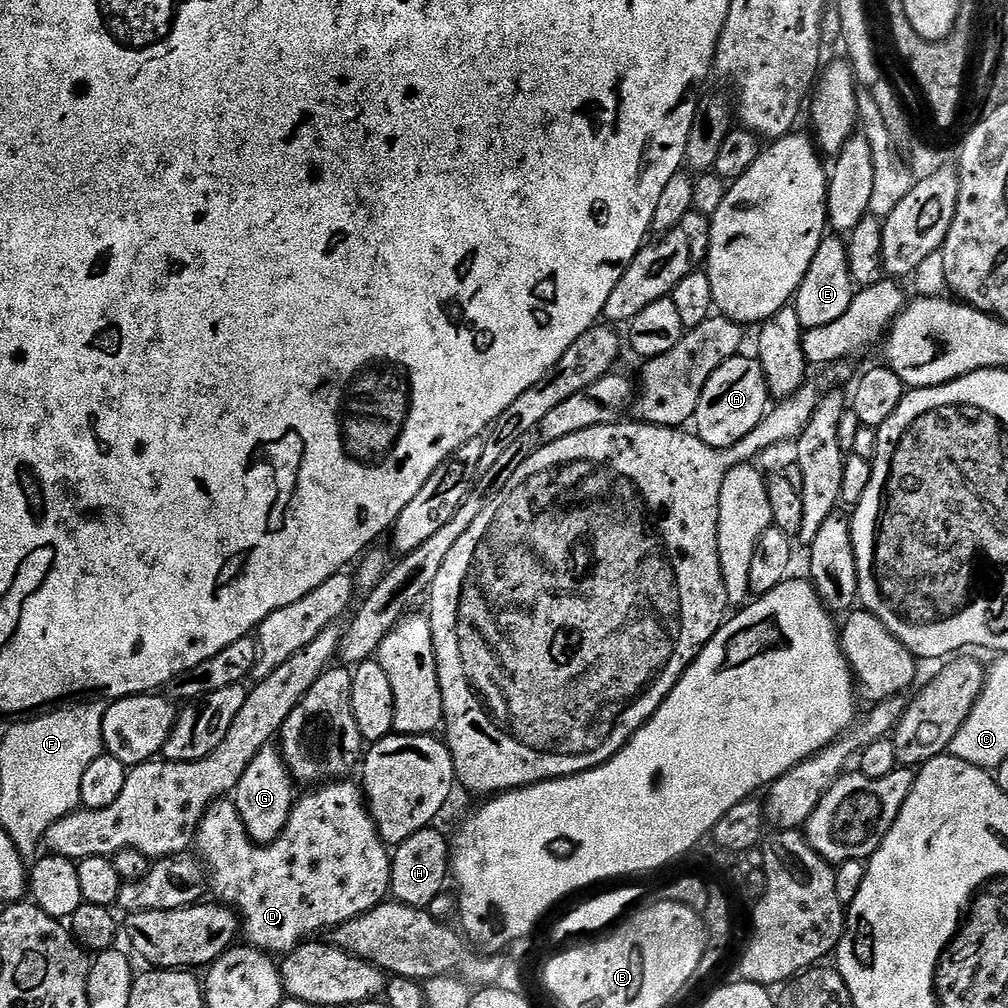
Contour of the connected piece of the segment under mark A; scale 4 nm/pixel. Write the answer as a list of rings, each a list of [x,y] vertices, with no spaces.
[[[754,356],[742,357],[732,357],[711,375],[692,419],[694,431],[701,443],[714,446],[715,449],[736,445],[754,430],[768,413],[770,393],[759,359]]]

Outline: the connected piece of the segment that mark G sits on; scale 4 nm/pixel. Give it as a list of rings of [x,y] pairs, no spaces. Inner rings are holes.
[[[275,743],[262,746],[262,750],[254,754],[254,762],[246,766],[246,774],[242,774],[234,793],[234,803],[240,820],[254,843],[273,844],[280,837],[292,813],[292,788],[294,789],[294,781],[288,773],[284,755],[280,753],[279,747]]]

